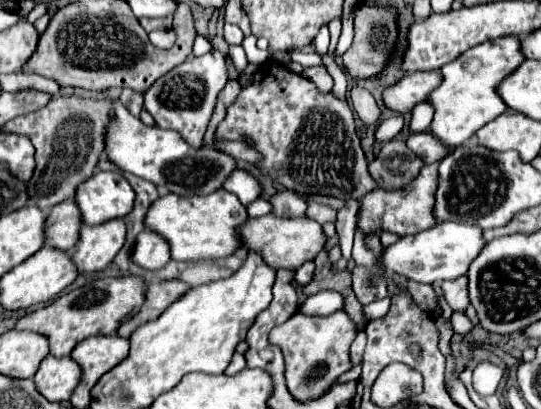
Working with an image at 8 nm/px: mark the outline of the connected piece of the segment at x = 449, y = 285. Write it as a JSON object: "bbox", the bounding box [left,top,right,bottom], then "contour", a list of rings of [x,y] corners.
{"bbox":[441,276,469,312],"contour":[[[467,276],[455,278],[455,280],[447,280],[441,284],[443,294],[447,304],[451,306],[453,312],[465,312],[469,306],[469,298],[467,298]]]}

